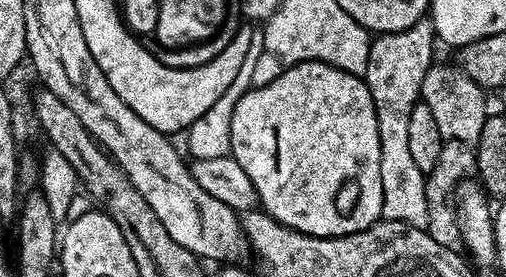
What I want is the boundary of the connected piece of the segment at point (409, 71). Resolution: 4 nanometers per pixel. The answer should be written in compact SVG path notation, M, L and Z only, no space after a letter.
M429 18L415 22L415 26L407 30L382 32L370 43L367 70L363 77L375 102L379 122L379 174L383 182L381 215L386 220L424 229L428 229L429 226L425 193L426 175L415 166L407 143L407 129L410 128L411 112L421 98L423 78L435 62L433 44L435 45L435 25Z

